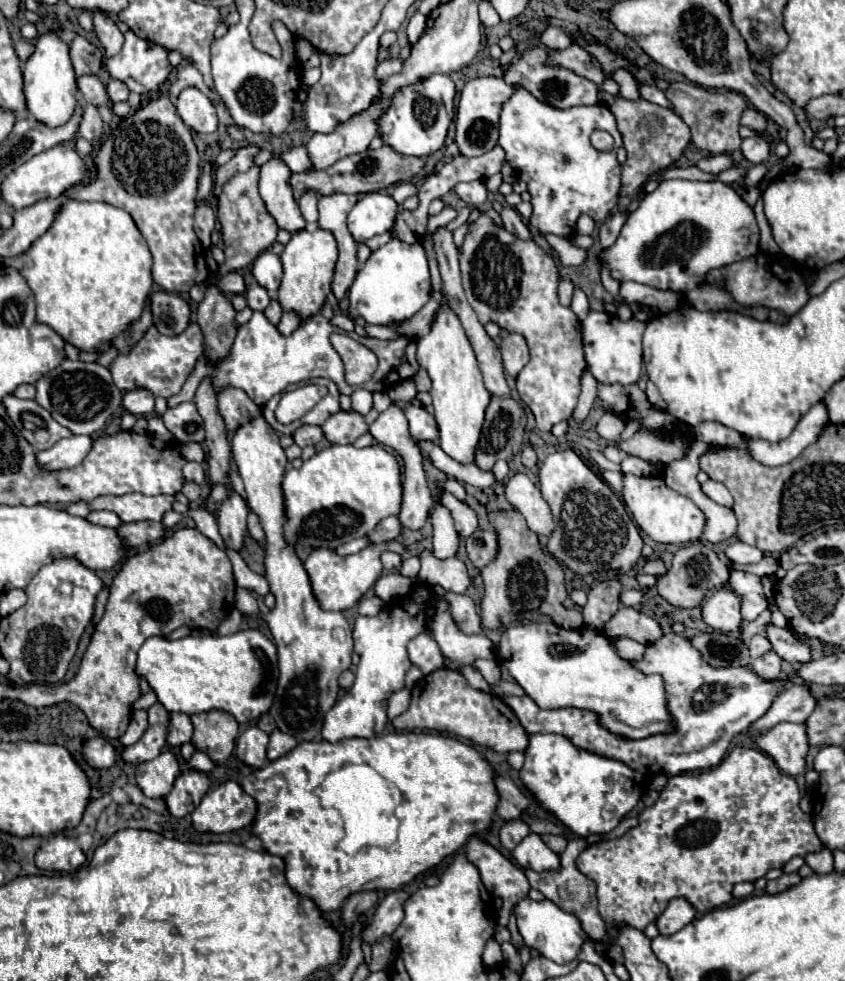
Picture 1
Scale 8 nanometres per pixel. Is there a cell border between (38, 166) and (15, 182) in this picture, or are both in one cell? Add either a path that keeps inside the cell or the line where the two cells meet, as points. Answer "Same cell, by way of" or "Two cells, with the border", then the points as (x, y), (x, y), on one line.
Same cell, by way of (29, 179)

